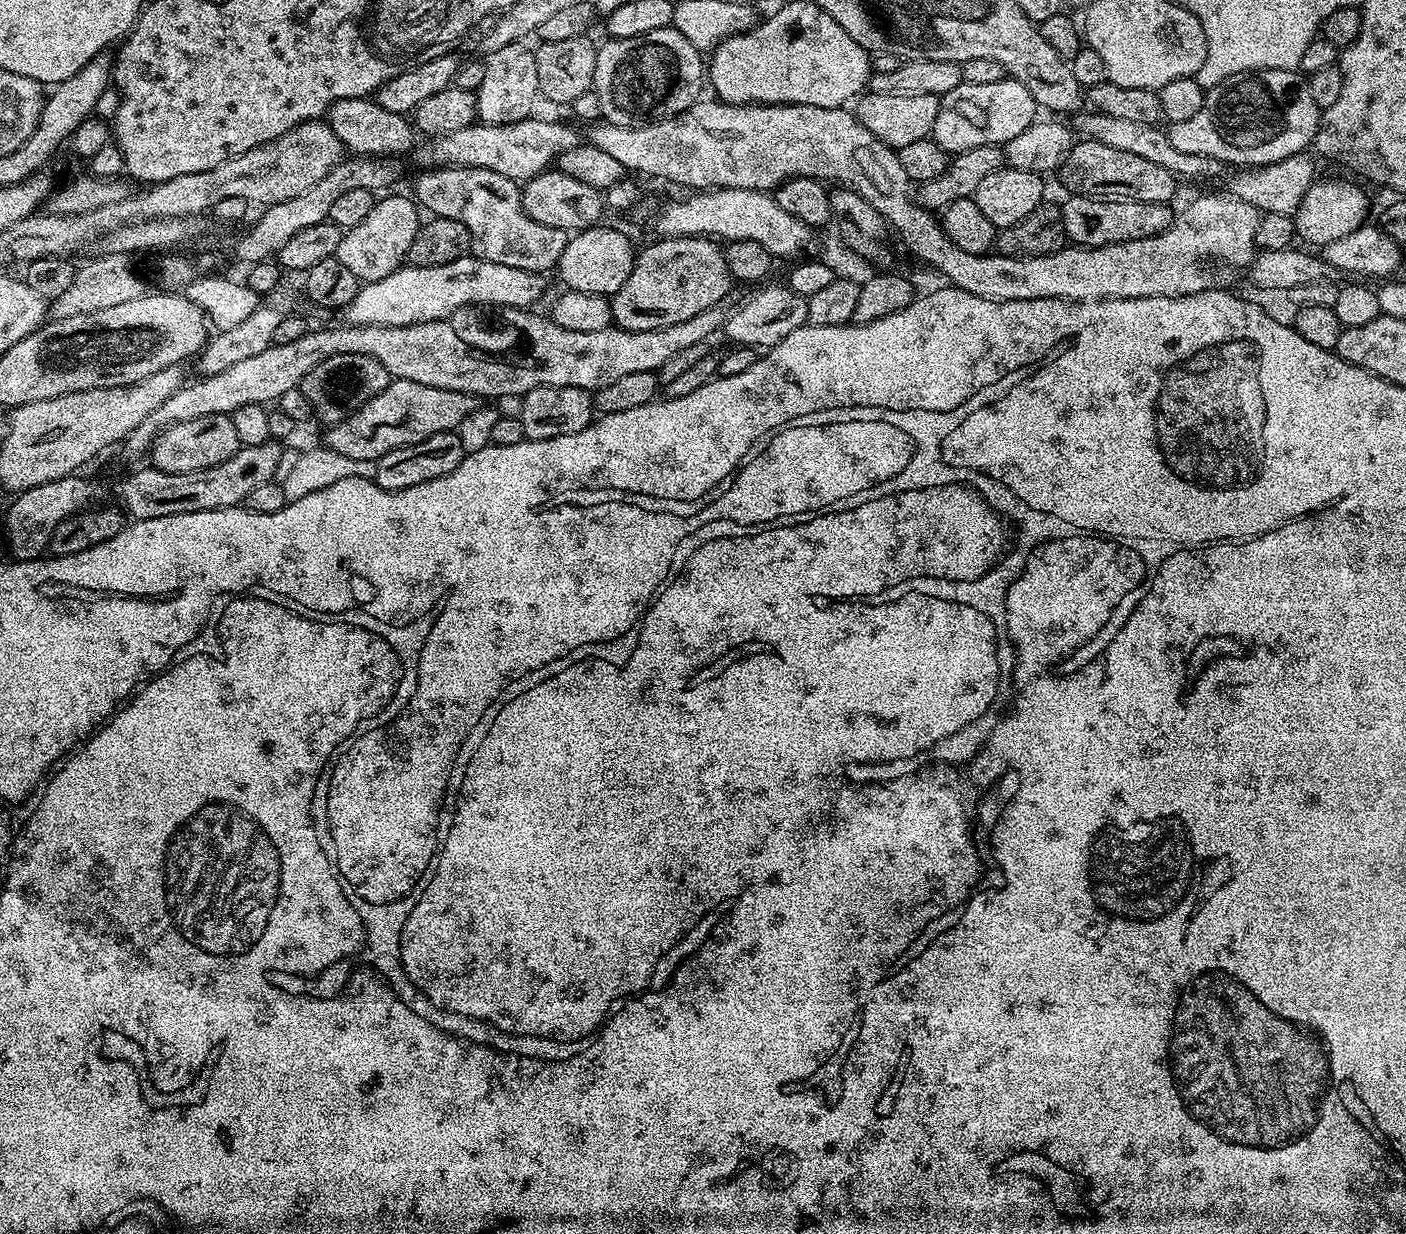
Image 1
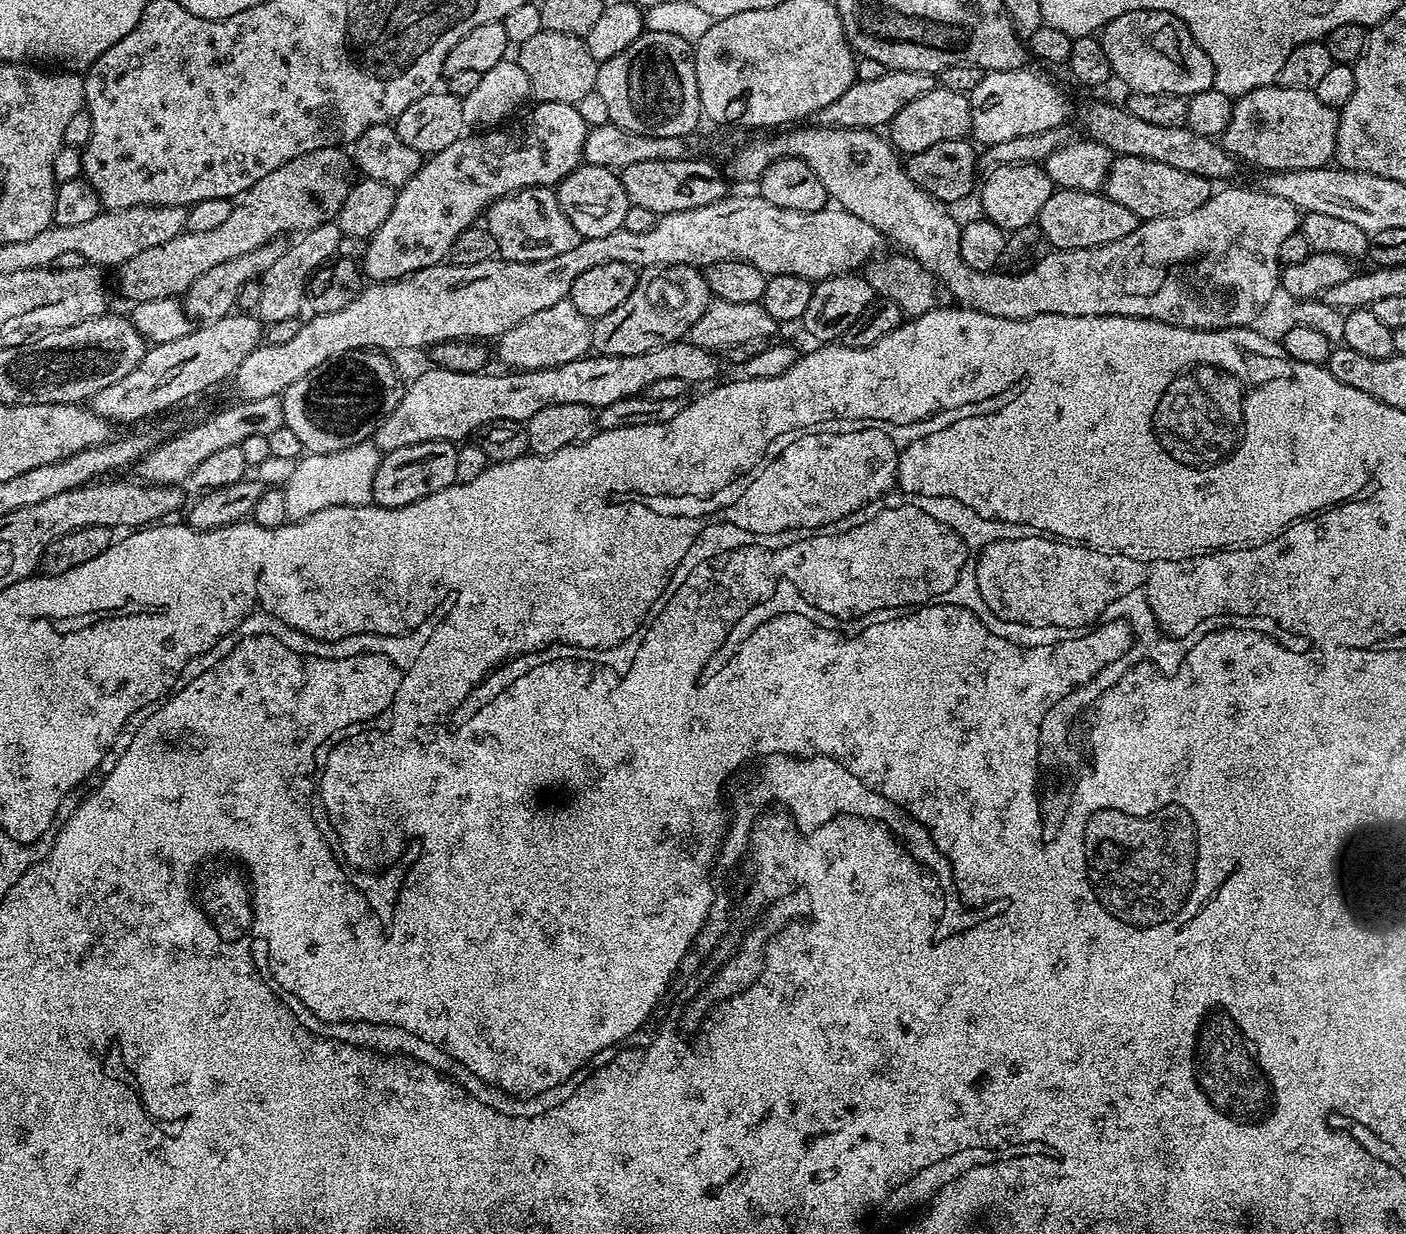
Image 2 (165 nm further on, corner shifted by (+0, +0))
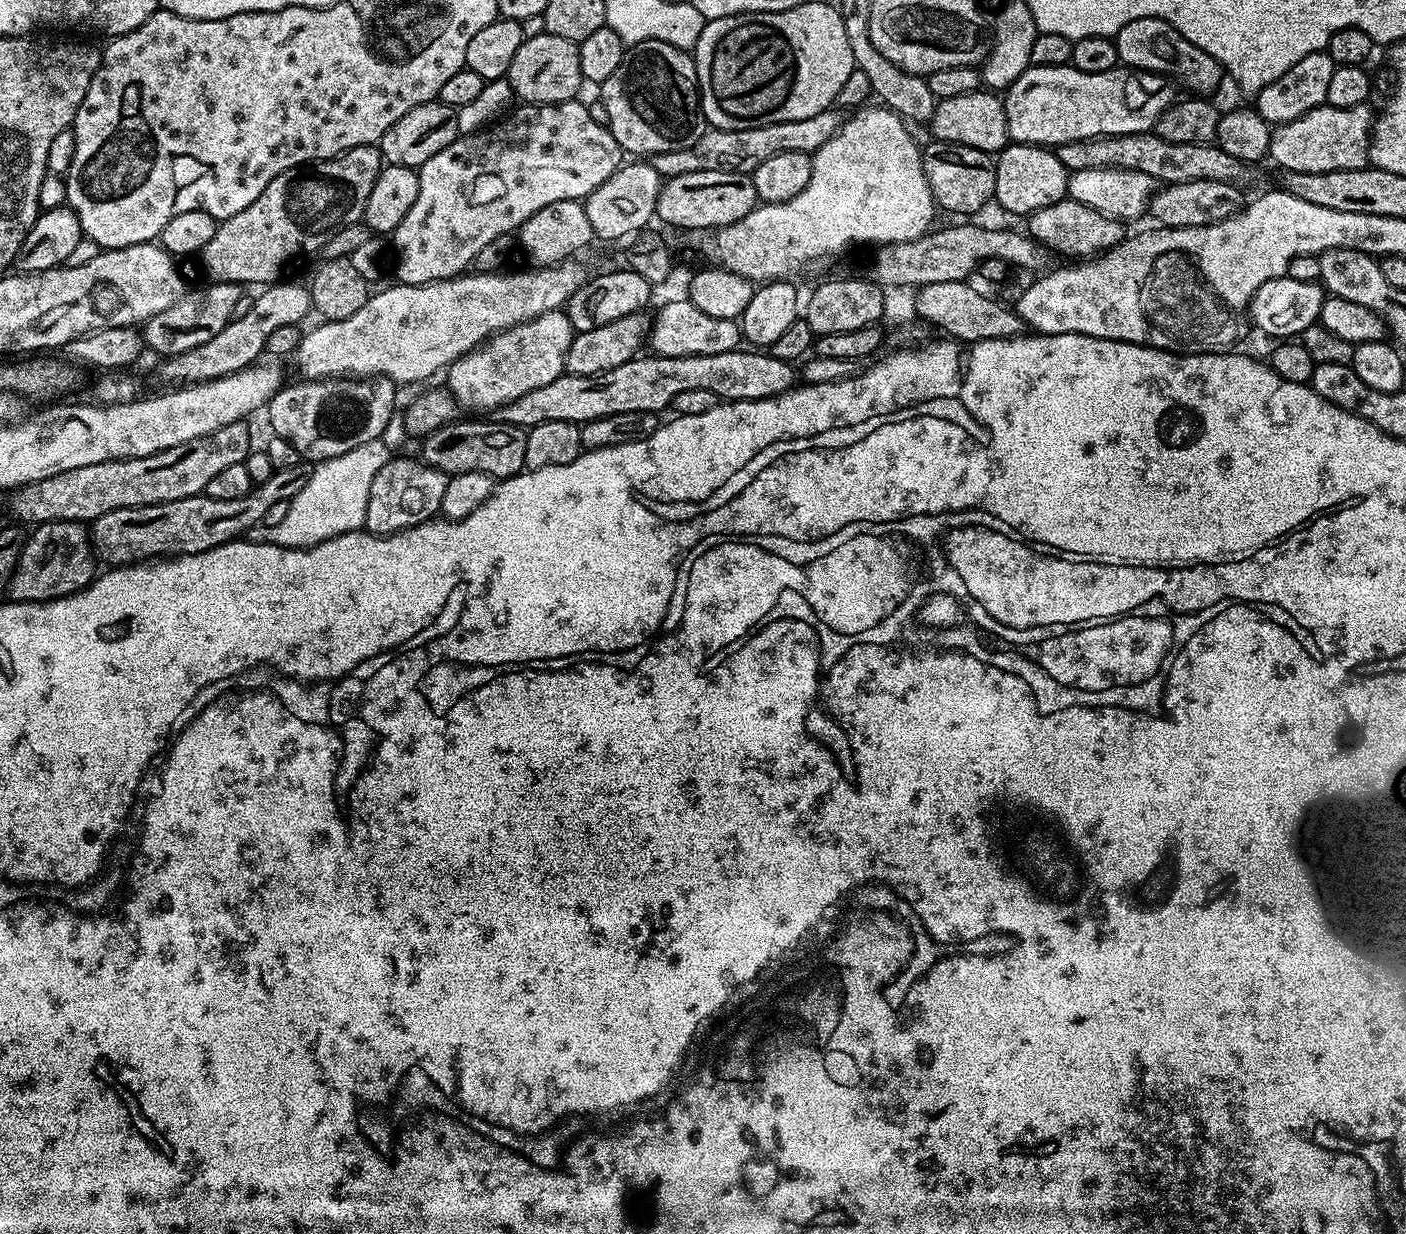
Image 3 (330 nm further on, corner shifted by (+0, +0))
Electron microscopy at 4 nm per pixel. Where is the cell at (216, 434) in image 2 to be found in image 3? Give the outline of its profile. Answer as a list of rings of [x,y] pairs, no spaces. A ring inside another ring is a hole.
[[[244,422],[222,426],[222,430],[214,430],[202,438],[190,438],[190,442],[182,442],[182,446],[170,446],[170,450],[162,450],[146,458],[78,466],[78,470],[66,470],[62,474],[54,474],[54,478],[24,484],[11,493],[12,512],[21,520],[21,525],[27,526],[45,524],[51,520],[91,522],[110,510],[199,496],[210,478],[229,466],[243,464],[253,447],[248,426]]]

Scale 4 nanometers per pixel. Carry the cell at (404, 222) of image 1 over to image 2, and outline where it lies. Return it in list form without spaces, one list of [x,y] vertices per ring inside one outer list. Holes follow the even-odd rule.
[[[536,102],[533,105],[532,109],[529,107],[523,114],[517,115],[515,119],[505,123],[503,126],[497,126],[491,130],[484,130],[479,134],[465,134],[461,136],[458,142],[450,142],[450,146],[446,146],[446,150],[438,150],[437,152],[431,153],[421,163],[419,170],[397,191],[394,210],[390,210],[390,214],[386,217],[386,222],[382,222],[382,226],[378,226],[376,233],[367,239],[368,245],[362,257],[362,272],[369,281],[383,282],[385,280],[401,280],[403,276],[409,276],[423,268],[445,263],[446,257],[453,251],[455,240],[463,231],[475,225],[485,215],[489,204],[492,204],[498,198],[509,196],[511,192],[520,192],[524,188],[552,188],[559,184],[561,180],[567,178],[574,169],[580,167],[584,159],[584,143],[586,142],[586,134],[588,133],[589,126],[586,122],[582,122],[582,114],[578,114],[576,105],[567,104],[566,102],[546,102],[545,104]]]

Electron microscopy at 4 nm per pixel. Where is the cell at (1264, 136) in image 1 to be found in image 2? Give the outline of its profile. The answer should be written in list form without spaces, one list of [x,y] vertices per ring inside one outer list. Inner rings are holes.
[[[1279,83],[1267,84],[1265,88],[1250,90],[1244,96],[1235,97],[1230,122],[1222,137],[1223,148],[1237,161],[1257,164],[1268,172],[1289,172],[1323,168],[1333,163],[1338,138],[1337,109],[1318,102],[1315,91],[1310,88],[1281,88]]]

